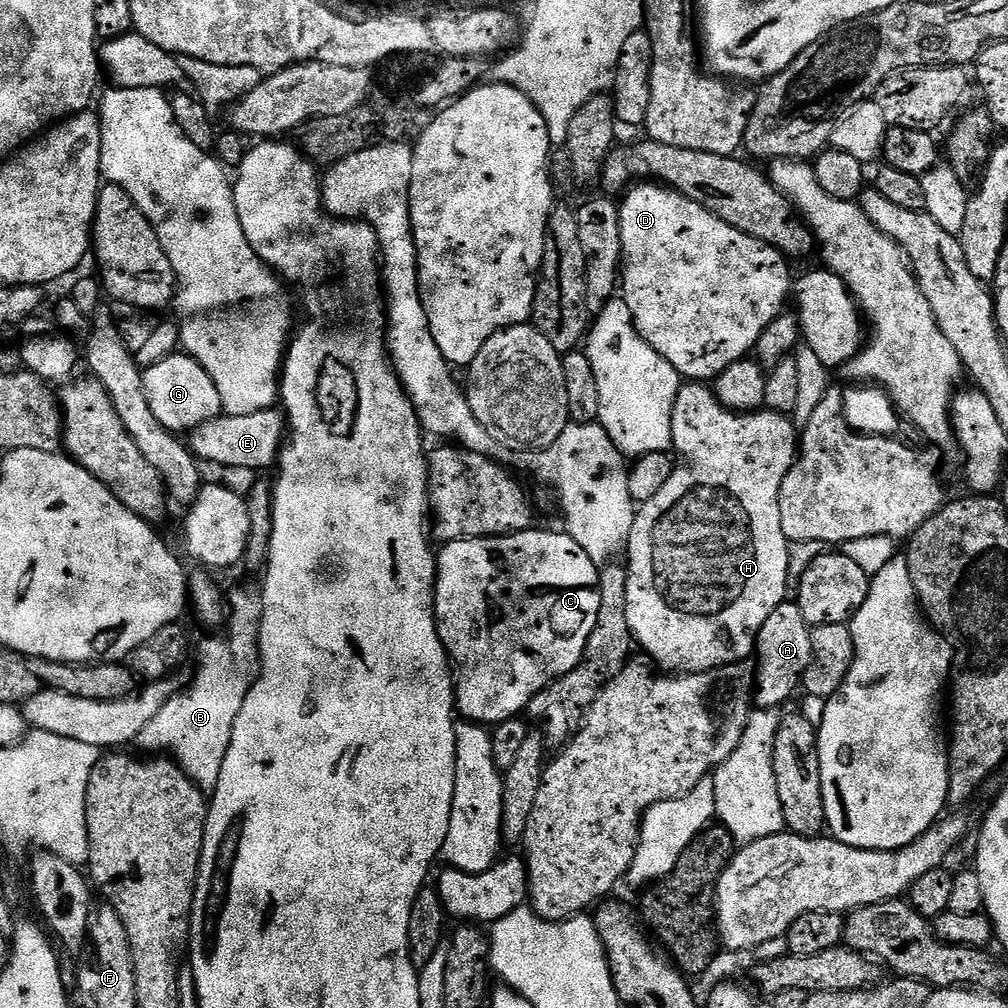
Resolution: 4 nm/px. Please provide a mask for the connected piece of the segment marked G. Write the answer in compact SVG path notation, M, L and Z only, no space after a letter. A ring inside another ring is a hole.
M187 354L167 356L156 364L147 365L143 369L143 373L146 402L150 404L150 411L154 414L154 418L158 418L158 422L162 424L167 432L191 434L198 426L202 426L213 420L215 416L221 415L222 409L218 398L218 386L214 386L210 374L206 374L206 370L202 370L202 366L193 356Z

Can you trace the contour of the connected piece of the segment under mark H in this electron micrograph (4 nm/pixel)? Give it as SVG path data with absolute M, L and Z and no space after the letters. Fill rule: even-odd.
M684 382L674 402L672 411L672 448L675 455L684 461L677 463L670 474L670 482L662 486L662 490L650 502L639 505L636 521L630 530L630 538L626 549L626 567L628 569L628 585L626 586L626 618L630 622L633 641L640 644L652 655L653 665L661 664L668 674L695 674L711 672L715 669L736 664L739 660L749 659L756 647L756 637L760 635L762 626L779 604L785 603L788 592L788 548L790 542L782 534L782 514L778 510L778 498L782 478L798 455L798 431L787 415L761 410L759 412L732 412L718 402L715 391L704 382Z

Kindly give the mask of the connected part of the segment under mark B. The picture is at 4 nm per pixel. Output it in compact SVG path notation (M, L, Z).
M236 588L226 596L226 627L224 636L212 634L209 640L200 644L200 669L192 676L188 688L180 693L169 695L166 706L158 710L158 715L142 729L142 734L134 741L144 754L167 754L175 760L177 768L185 772L200 791L211 794L218 786L218 774L222 774L222 762L226 762L226 750L230 750L230 738L234 734L234 722L246 694L260 677L260 619L264 605L261 597L252 588Z

